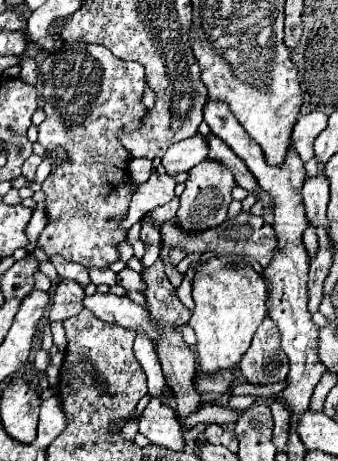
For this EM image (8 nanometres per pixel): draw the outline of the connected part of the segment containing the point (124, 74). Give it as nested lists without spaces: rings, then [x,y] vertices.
[[[76,41],[64,43],[62,49],[46,53],[40,65],[40,81],[46,119],[38,125],[38,143],[46,149],[46,153],[52,153],[56,147],[64,147],[68,157],[62,163],[56,163],[42,183],[42,191],[46,193],[48,223],[38,237],[38,247],[50,257],[62,255],[64,259],[82,263],[88,269],[108,269],[120,259],[118,245],[126,241],[128,235],[128,231],[122,229],[122,221],[128,215],[128,205],[132,199],[132,179],[128,175],[132,153],[122,147],[120,131],[132,131],[132,127],[148,115],[148,109],[142,103],[142,93],[146,89],[144,67],[136,61],[116,59],[102,45]]]

